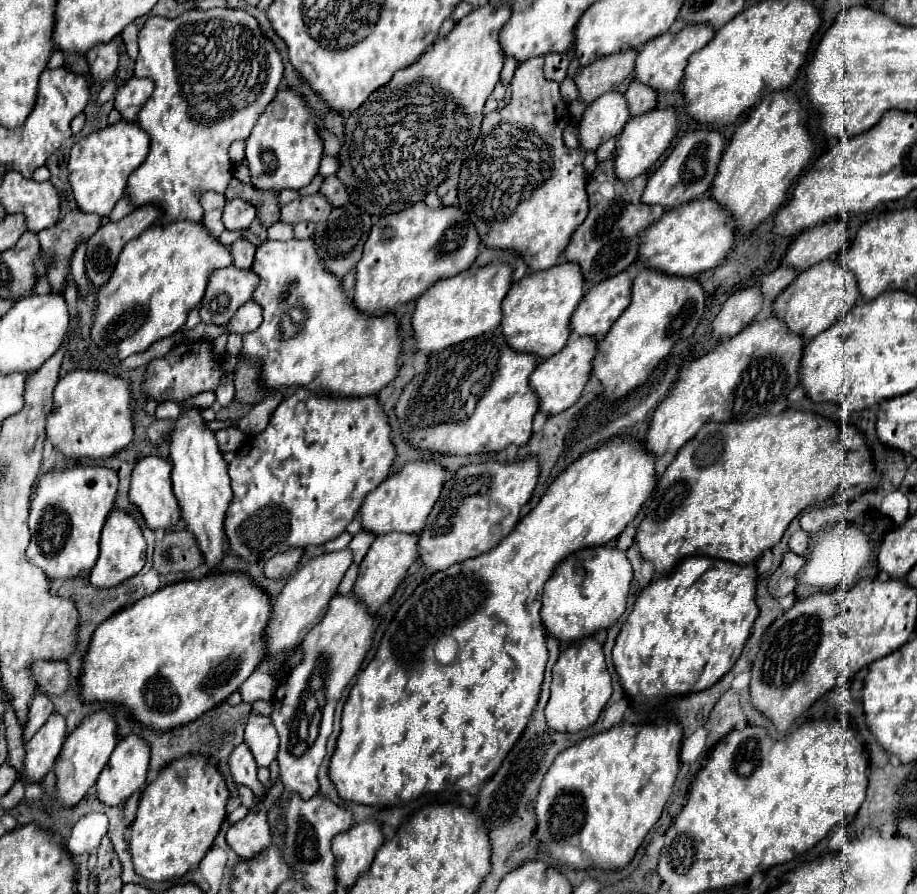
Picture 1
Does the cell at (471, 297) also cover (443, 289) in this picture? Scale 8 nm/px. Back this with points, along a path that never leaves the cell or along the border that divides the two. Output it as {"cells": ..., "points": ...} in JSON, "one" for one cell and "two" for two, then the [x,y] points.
{"cells":"one","points":[[445,295]]}

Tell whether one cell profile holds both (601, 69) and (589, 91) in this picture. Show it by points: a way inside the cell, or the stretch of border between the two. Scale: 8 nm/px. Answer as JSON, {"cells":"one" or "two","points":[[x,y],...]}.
{"cells":"one","points":[[601,84]]}

